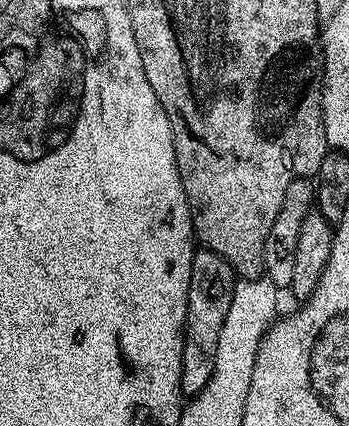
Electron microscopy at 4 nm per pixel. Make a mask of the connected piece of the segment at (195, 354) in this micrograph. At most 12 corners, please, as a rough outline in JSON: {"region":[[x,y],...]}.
{"region":[[211,249],[192,259],[183,394],[212,377],[236,274]]}

